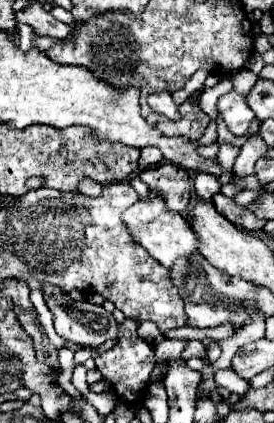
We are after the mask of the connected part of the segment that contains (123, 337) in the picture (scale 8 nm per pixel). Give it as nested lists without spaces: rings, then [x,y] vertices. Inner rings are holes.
[[[127,319],[123,325],[119,325],[119,339],[117,339],[117,345],[109,351],[105,351],[101,357],[95,359],[95,365],[97,365],[97,371],[107,379],[111,381],[111,385],[117,389],[117,397],[123,401],[123,403],[135,403],[143,397],[145,393],[145,385],[147,385],[147,379],[155,367],[155,353],[153,353],[153,347],[143,341],[139,335],[137,335],[137,321],[131,321]]]

